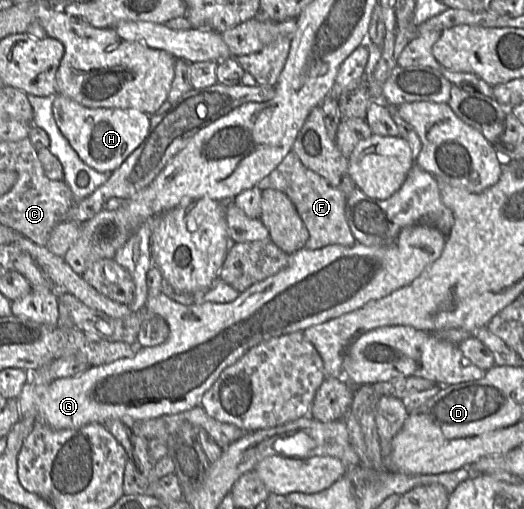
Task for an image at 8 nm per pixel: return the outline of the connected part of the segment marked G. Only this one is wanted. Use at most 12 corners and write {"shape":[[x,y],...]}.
{"shape":[[434,226],[387,246],[303,248],[229,303],[145,308],[167,341],[26,382],[20,418],[55,430],[200,406],[254,346],[414,281]]}

